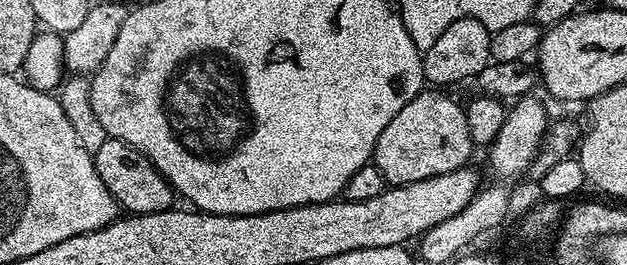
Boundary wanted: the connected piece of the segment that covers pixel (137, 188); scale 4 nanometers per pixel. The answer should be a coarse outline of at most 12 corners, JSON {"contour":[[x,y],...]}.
{"contour":[[110,137],[93,151],[105,189],[131,215],[172,210],[150,159]]}

